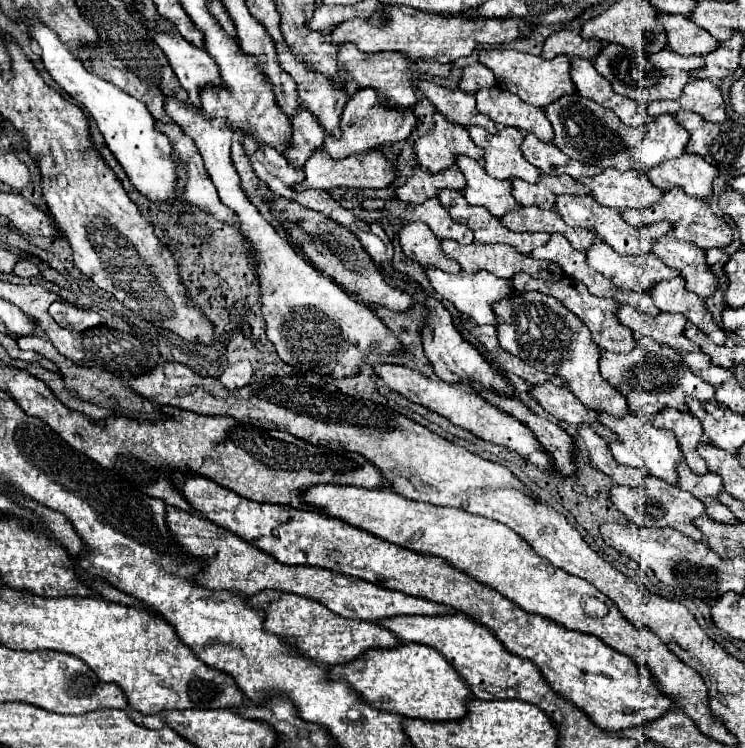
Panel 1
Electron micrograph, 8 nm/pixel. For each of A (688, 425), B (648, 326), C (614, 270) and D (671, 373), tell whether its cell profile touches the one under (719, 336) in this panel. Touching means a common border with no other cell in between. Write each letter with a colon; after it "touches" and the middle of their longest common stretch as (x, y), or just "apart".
A: apart
B: touches (676, 313)
C: touches (661, 280)
D: apart

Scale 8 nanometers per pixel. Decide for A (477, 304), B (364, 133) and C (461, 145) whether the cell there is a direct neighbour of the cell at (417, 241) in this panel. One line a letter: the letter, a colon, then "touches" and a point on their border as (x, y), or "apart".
A: touches (444, 271)
B: apart
C: apart

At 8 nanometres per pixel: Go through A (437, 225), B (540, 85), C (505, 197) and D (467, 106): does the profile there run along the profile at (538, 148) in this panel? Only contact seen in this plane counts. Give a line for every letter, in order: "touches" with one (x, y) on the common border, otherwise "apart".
A: apart
B: apart
C: apart
D: apart

